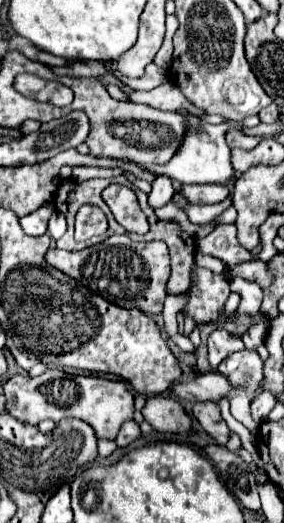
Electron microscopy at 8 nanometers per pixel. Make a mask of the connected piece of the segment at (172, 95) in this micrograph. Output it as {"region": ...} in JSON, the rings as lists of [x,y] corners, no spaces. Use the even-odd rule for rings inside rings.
{"region":[[[164,83],[164,85],[156,87],[156,89],[152,89],[152,91],[146,91],[146,93],[142,93],[142,91],[128,91],[128,95],[130,95],[130,99],[136,101],[136,103],[146,103],[146,105],[158,107],[158,109],[162,109],[162,111],[178,111],[180,107],[184,107],[184,109],[193,115],[200,116],[205,114],[204,111],[198,111],[198,109],[180,93],[180,89],[178,89],[176,85],[172,85],[172,83]]]}

